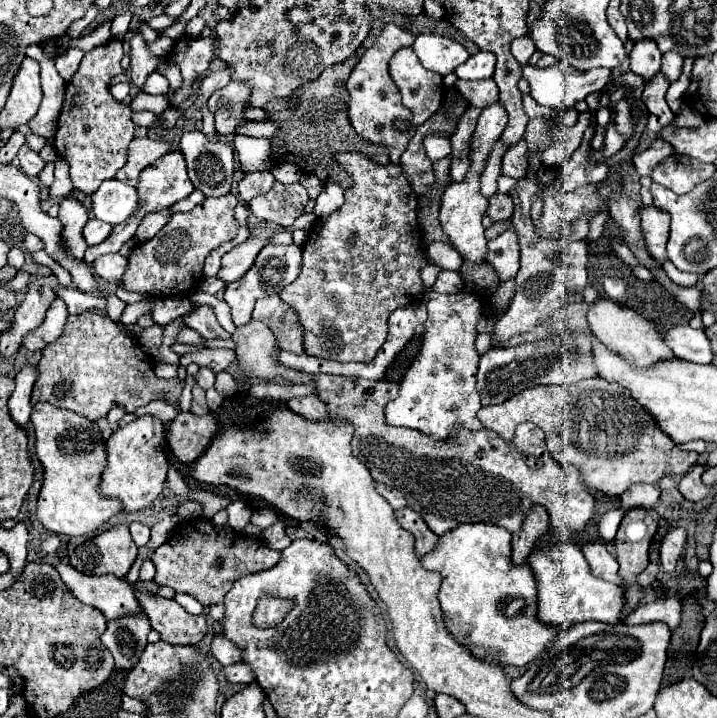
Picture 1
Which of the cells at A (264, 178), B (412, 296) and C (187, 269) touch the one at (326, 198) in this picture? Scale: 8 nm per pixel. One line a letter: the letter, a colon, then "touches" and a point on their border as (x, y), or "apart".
A: apart
B: touches (337, 208)
C: apart

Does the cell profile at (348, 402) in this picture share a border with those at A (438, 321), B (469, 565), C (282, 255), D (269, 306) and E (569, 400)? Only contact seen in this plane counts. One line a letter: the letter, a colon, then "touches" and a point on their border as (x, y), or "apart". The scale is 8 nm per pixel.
A: touches (417, 428)
B: touches (477, 522)
C: touches (244, 323)
D: touches (270, 330)
E: touches (544, 439)

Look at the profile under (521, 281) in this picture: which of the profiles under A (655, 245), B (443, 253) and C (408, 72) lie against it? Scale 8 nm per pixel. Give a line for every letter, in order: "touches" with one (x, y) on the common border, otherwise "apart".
A: apart
B: apart
C: apart

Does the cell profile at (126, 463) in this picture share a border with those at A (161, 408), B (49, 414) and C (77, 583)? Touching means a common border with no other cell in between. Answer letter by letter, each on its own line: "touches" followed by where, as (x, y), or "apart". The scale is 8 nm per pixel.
A: touches (155, 418)
B: touches (100, 477)
C: apart

